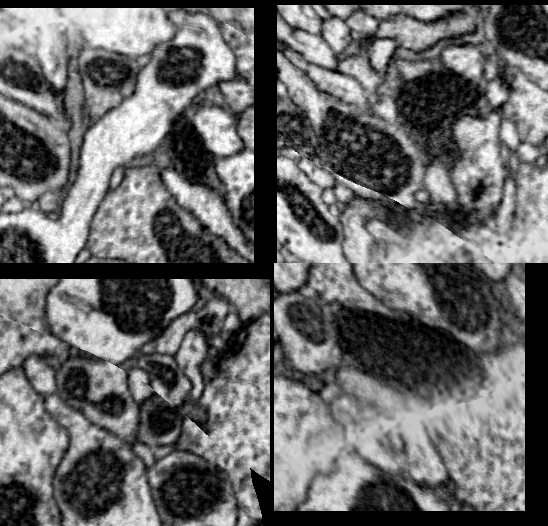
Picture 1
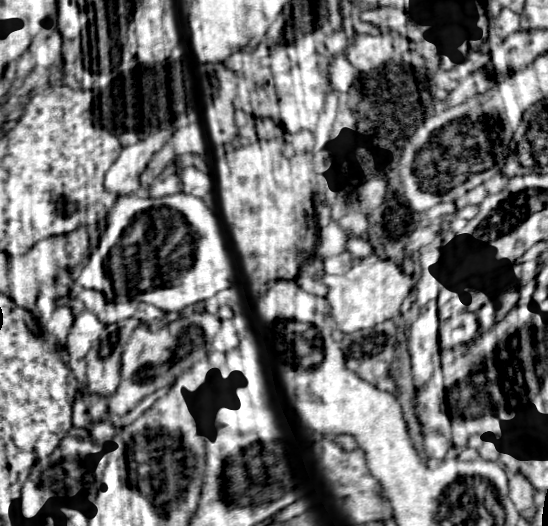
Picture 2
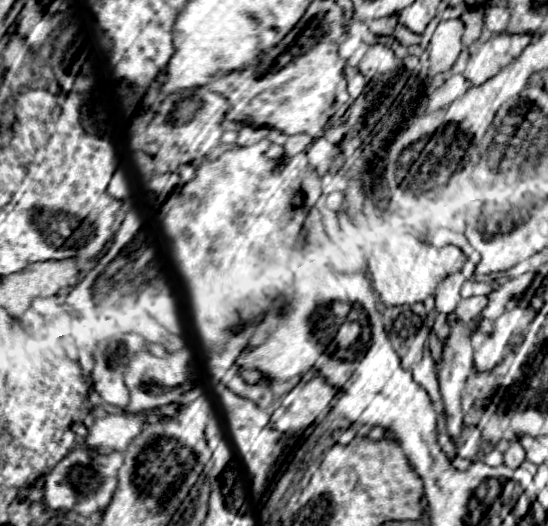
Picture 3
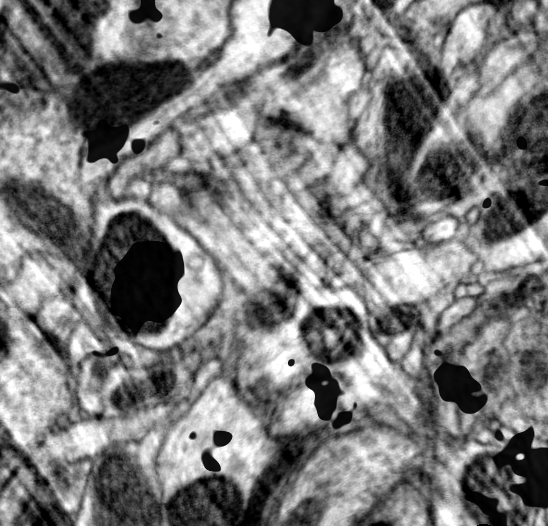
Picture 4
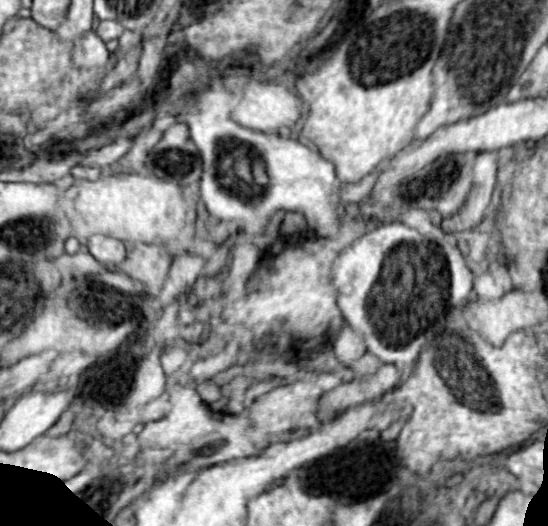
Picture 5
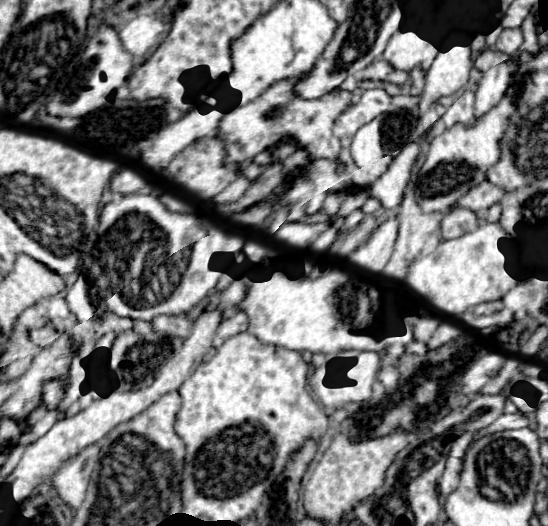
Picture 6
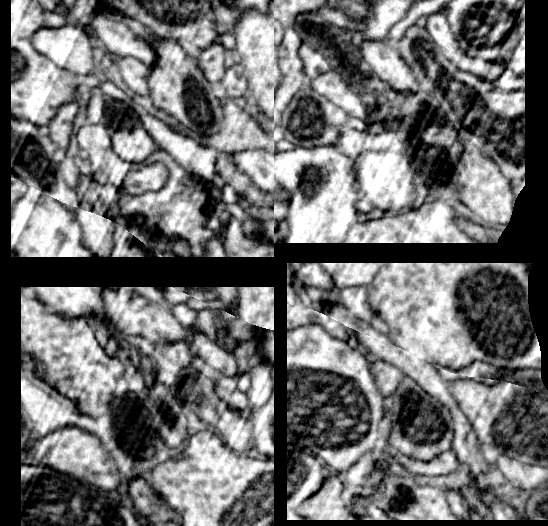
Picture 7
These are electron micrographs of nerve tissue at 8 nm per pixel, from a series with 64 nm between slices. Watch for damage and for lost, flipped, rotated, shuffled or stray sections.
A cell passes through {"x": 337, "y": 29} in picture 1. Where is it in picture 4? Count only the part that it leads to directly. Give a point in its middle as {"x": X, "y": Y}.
{"x": 524, "y": 11}

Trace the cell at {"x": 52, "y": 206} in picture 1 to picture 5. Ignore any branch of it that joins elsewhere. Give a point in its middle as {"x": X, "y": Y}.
{"x": 125, "y": 68}

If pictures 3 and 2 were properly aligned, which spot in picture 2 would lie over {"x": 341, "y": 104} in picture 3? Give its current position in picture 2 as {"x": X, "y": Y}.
{"x": 335, "y": 104}

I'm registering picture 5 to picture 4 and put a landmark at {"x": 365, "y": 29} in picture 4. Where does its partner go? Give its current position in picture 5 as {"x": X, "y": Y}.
{"x": 125, "y": 471}

